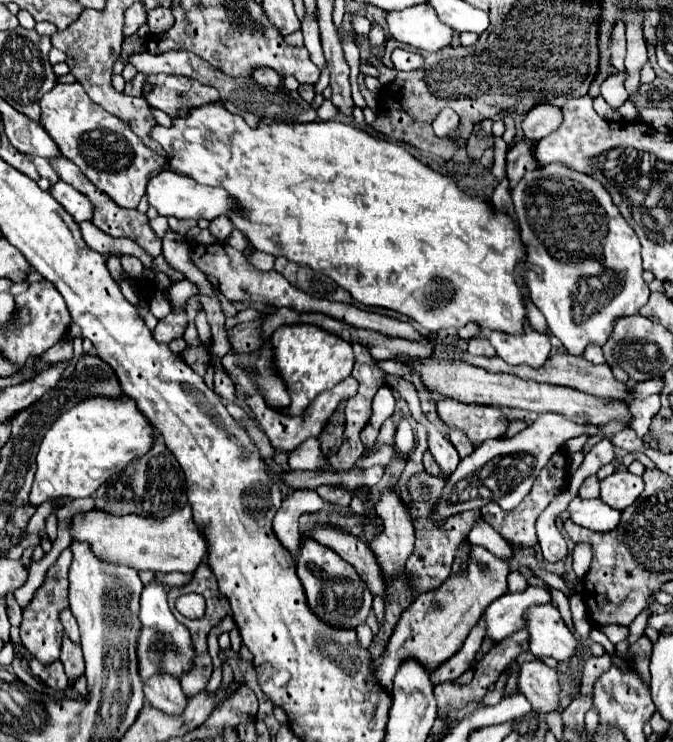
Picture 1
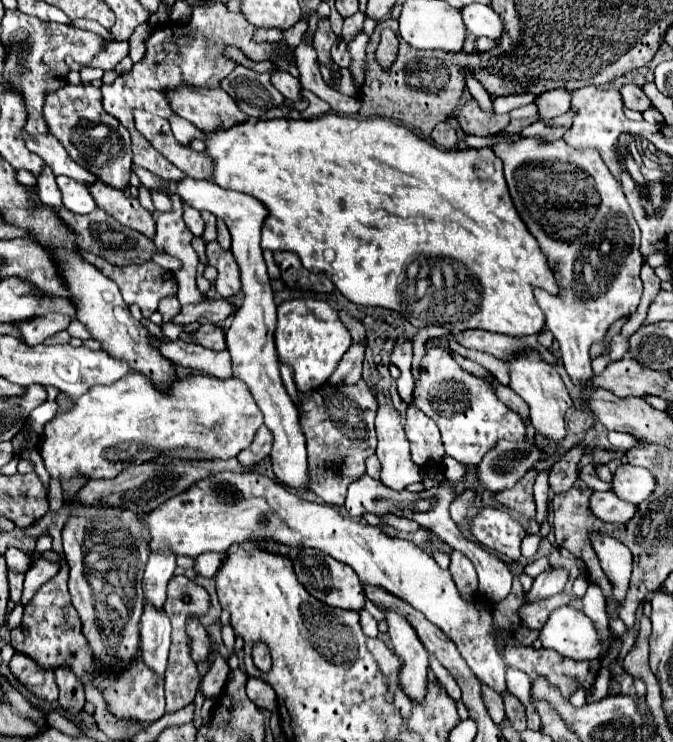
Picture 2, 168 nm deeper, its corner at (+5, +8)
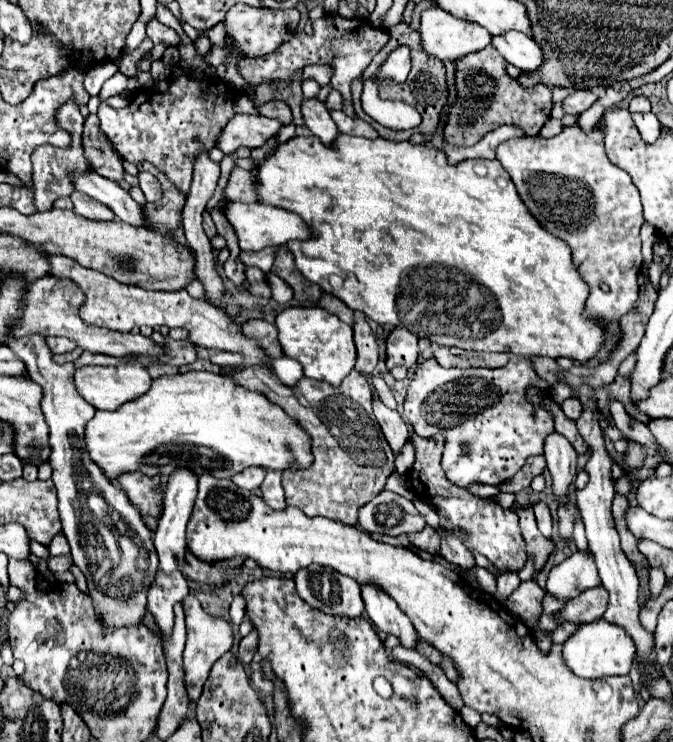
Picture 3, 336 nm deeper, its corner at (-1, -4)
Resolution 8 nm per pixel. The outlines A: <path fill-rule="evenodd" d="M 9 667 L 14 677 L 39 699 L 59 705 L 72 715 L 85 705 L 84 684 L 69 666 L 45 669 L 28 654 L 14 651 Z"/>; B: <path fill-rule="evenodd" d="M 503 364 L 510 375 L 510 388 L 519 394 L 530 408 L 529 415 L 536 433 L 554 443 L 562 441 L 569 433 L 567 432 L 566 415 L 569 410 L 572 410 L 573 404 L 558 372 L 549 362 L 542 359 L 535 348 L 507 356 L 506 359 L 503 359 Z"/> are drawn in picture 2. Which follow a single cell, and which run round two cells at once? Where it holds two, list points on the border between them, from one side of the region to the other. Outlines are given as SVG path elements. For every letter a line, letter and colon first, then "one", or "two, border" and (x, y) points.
A: two, border (54, 669), (54, 679), (58, 689), (56, 703)
B: one

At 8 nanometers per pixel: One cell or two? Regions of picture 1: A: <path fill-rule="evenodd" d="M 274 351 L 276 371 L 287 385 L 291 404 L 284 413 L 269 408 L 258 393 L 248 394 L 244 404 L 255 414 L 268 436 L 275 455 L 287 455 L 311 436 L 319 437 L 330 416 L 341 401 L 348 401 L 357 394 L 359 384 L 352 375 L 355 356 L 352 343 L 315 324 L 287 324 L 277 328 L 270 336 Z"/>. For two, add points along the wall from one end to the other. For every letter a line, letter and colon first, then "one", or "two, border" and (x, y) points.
A: two, border (351, 375), (324, 390), (300, 413), (296, 415), (284, 413)

